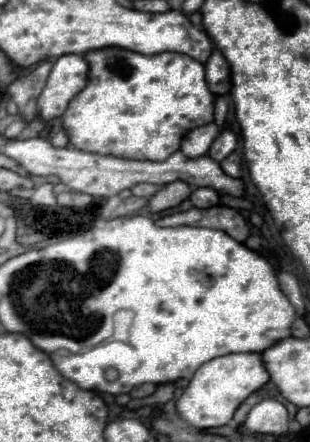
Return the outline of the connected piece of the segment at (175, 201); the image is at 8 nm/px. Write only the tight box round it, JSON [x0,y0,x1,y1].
[150,180,192,214]

